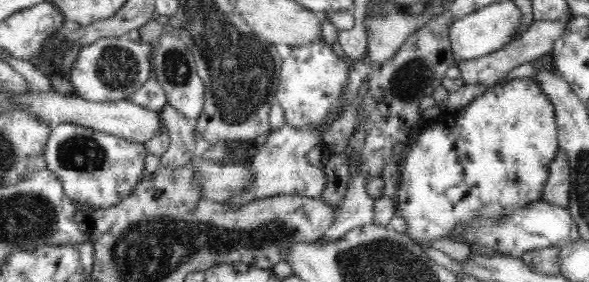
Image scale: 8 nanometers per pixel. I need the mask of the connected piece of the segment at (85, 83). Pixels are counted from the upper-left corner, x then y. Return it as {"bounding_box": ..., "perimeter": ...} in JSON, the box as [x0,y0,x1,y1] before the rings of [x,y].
{"bounding_box":[66,34,153,102],"perimeter":[[[126,34],[102,37],[84,45],[66,77],[74,87],[74,95],[94,102],[127,100],[153,76],[152,62],[149,62],[152,47],[139,37]]]}

